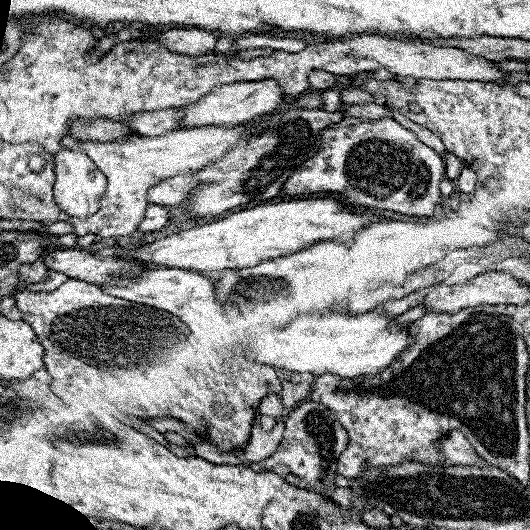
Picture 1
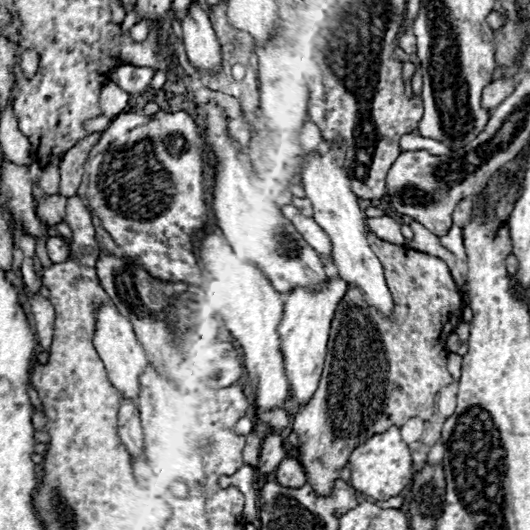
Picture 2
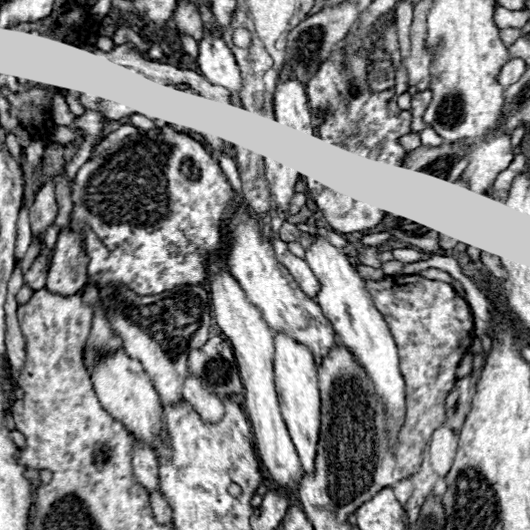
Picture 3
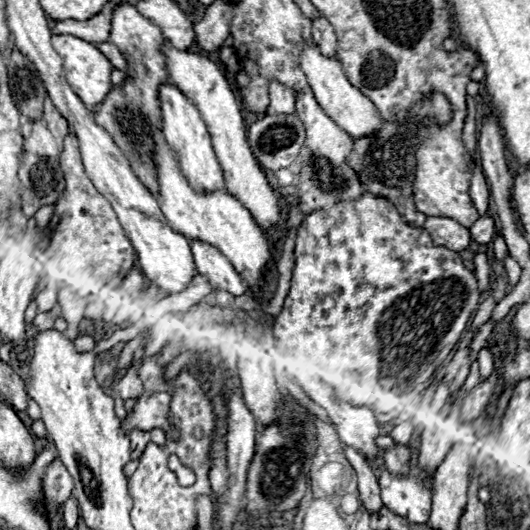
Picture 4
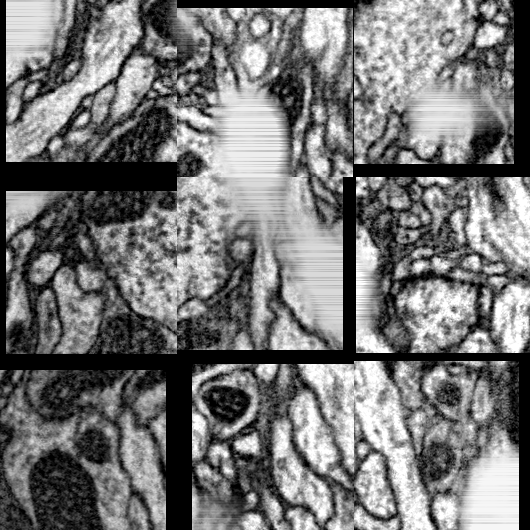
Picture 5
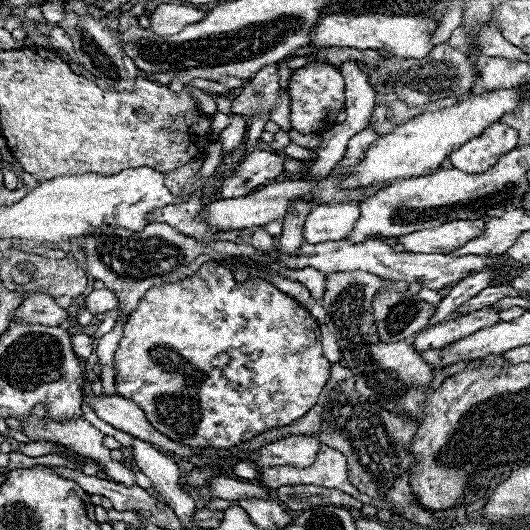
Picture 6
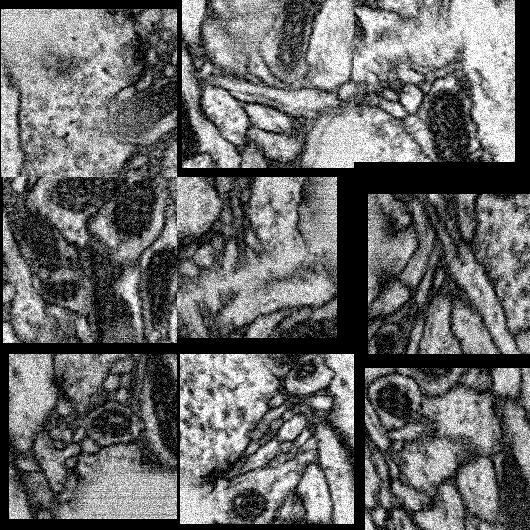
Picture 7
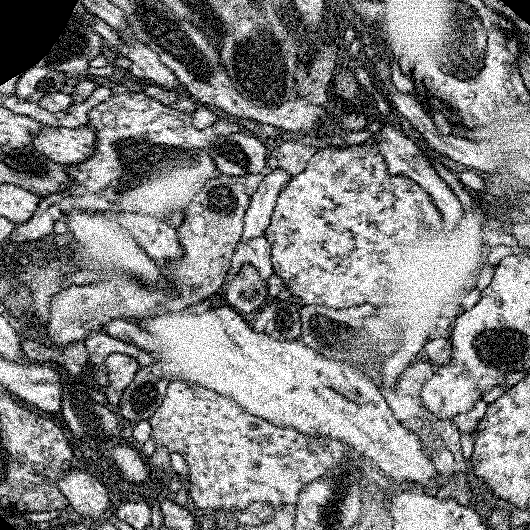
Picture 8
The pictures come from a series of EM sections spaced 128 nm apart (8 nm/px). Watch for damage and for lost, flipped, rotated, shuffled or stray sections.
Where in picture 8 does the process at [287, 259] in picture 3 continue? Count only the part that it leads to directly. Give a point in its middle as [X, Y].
[160, 242]

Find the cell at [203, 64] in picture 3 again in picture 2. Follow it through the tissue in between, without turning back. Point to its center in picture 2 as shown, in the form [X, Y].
[203, 49]

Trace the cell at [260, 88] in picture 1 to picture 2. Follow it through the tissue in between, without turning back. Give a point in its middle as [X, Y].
[116, 342]

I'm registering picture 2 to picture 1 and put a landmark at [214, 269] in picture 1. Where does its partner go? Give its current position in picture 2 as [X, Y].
[274, 282]

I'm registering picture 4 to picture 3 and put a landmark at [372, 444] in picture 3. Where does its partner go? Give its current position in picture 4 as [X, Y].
[121, 151]

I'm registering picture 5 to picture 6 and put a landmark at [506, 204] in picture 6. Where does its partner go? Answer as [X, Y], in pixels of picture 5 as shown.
[347, 512]

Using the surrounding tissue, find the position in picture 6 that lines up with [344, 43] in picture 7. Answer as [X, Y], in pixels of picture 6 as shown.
[414, 23]

